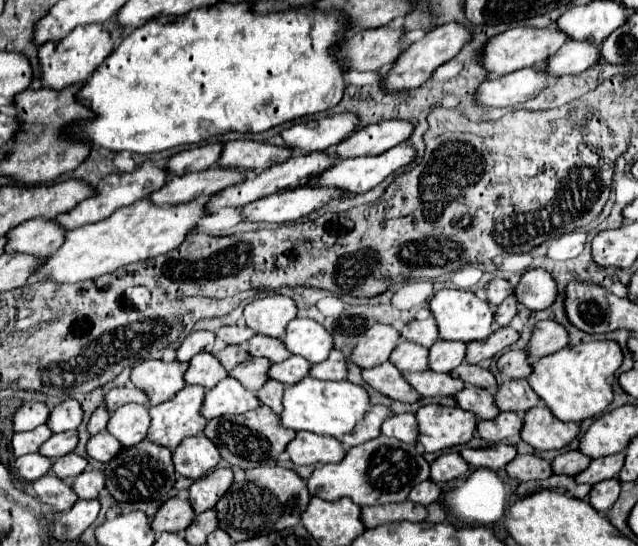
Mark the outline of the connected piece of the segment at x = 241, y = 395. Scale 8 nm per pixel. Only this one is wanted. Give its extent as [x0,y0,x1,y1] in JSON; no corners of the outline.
[201,377,259,419]

